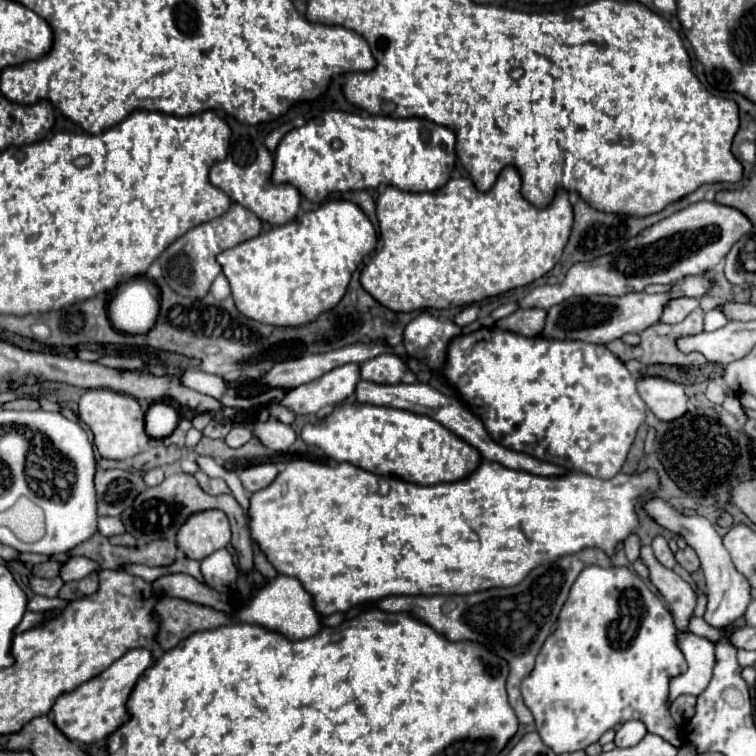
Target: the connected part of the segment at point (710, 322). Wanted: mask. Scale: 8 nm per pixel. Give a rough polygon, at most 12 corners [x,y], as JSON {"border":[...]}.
{"border":[[717,307],[705,315],[705,331],[725,327],[729,319]]}

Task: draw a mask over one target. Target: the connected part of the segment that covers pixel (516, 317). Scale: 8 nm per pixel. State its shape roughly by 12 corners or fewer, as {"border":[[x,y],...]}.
{"border":[[517,309],[497,327],[537,337],[545,309]]}

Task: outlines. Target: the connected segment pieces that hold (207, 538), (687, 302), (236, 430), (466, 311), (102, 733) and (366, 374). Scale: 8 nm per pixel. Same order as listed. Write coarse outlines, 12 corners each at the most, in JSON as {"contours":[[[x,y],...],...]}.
{"contours":[[[223,511],[191,515],[177,533],[189,559],[205,559],[231,541]],[[699,299],[671,301],[661,321],[679,323],[699,309]],[[231,427],[225,443],[243,447],[253,433],[247,427]],[[467,306],[455,317],[464,327],[477,320],[480,307]],[[131,649],[61,695],[55,725],[97,743],[131,719],[127,699],[155,663]],[[393,353],[361,363],[373,383],[415,383],[417,375]]]}

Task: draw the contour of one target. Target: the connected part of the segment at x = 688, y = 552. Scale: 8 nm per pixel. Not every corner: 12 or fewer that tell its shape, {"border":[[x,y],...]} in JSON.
{"border":[[679,549],[675,559],[689,573],[699,569],[697,553]]}

